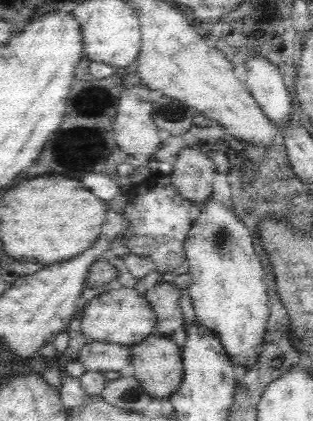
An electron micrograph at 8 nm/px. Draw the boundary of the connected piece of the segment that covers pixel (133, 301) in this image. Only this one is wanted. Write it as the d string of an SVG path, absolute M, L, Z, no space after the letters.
M108 288L99 296L84 303L81 308L81 332L88 342L108 342L132 347L157 333L157 319L150 302L139 290L132 288Z

